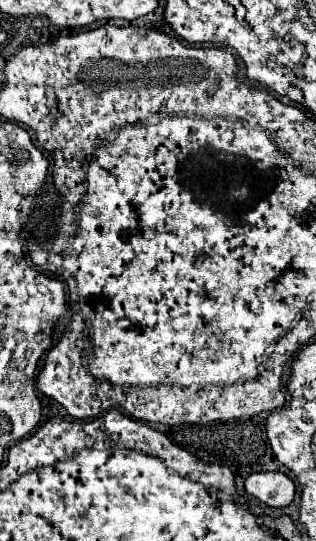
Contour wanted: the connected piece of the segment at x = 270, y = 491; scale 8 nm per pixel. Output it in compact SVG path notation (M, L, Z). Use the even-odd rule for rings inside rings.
M281 471L251 473L245 479L245 491L269 507L287 507L295 497L293 481Z

